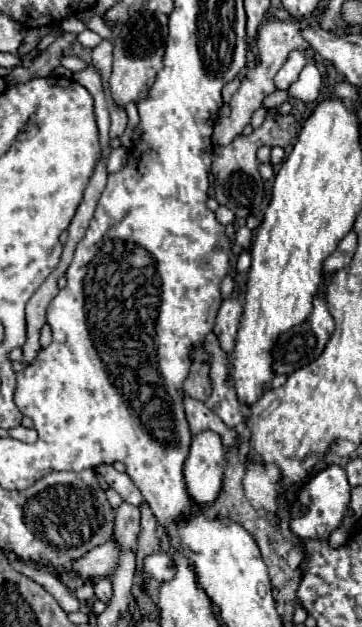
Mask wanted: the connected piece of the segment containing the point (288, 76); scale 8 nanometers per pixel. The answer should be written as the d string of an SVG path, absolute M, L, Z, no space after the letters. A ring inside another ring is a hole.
M292 52L290 58L286 60L286 64L282 66L280 74L278 74L276 86L278 86L280 90L286 90L286 88L288 88L288 86L298 78L300 70L304 68L304 64L306 64L306 56L304 56L302 52ZM280 78L282 78L282 84L280 84Z

